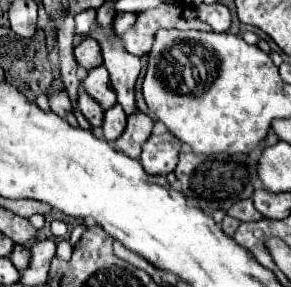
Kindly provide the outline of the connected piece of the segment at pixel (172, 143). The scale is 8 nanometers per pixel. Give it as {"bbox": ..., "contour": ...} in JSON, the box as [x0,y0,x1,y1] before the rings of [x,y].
{"bbox":[140,132,180,176],"contour":[[[170,132],[162,136],[150,136],[142,148],[140,164],[150,176],[166,176],[174,172],[178,164],[178,152],[180,140],[176,140],[176,136],[172,136]]]}

